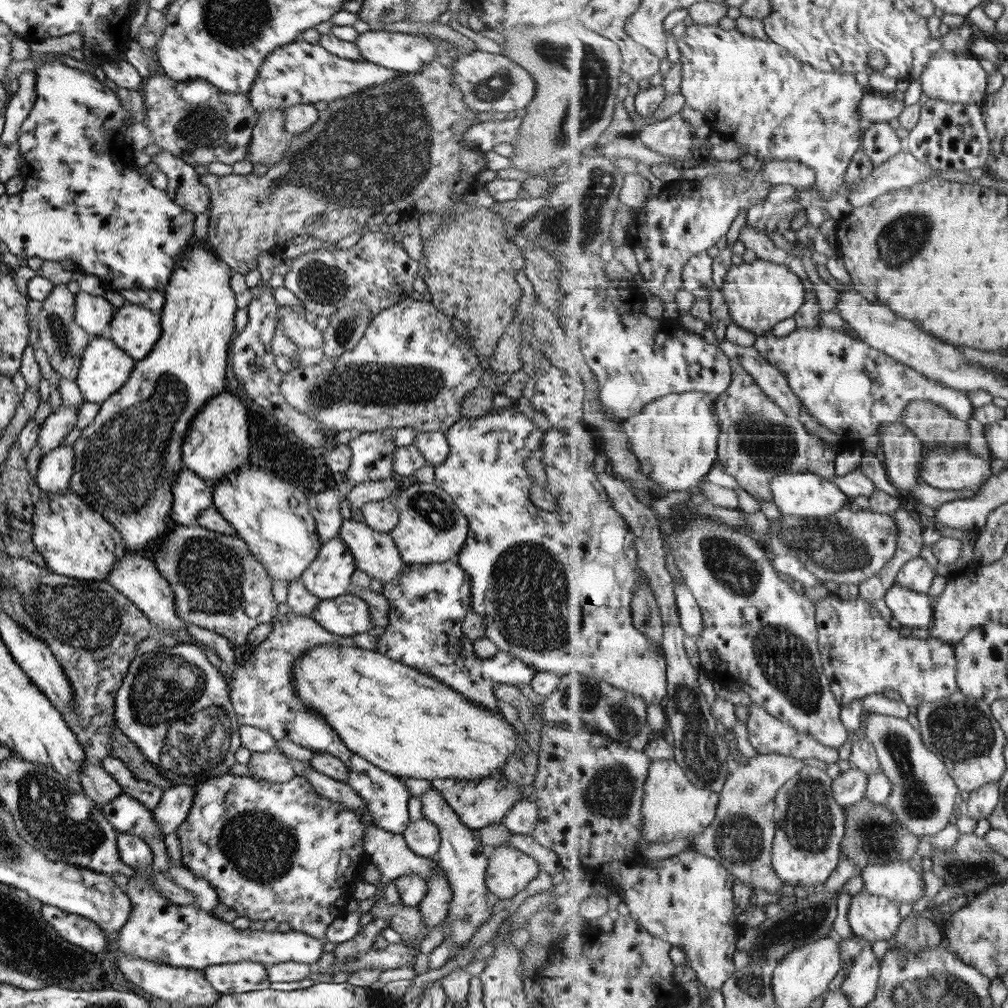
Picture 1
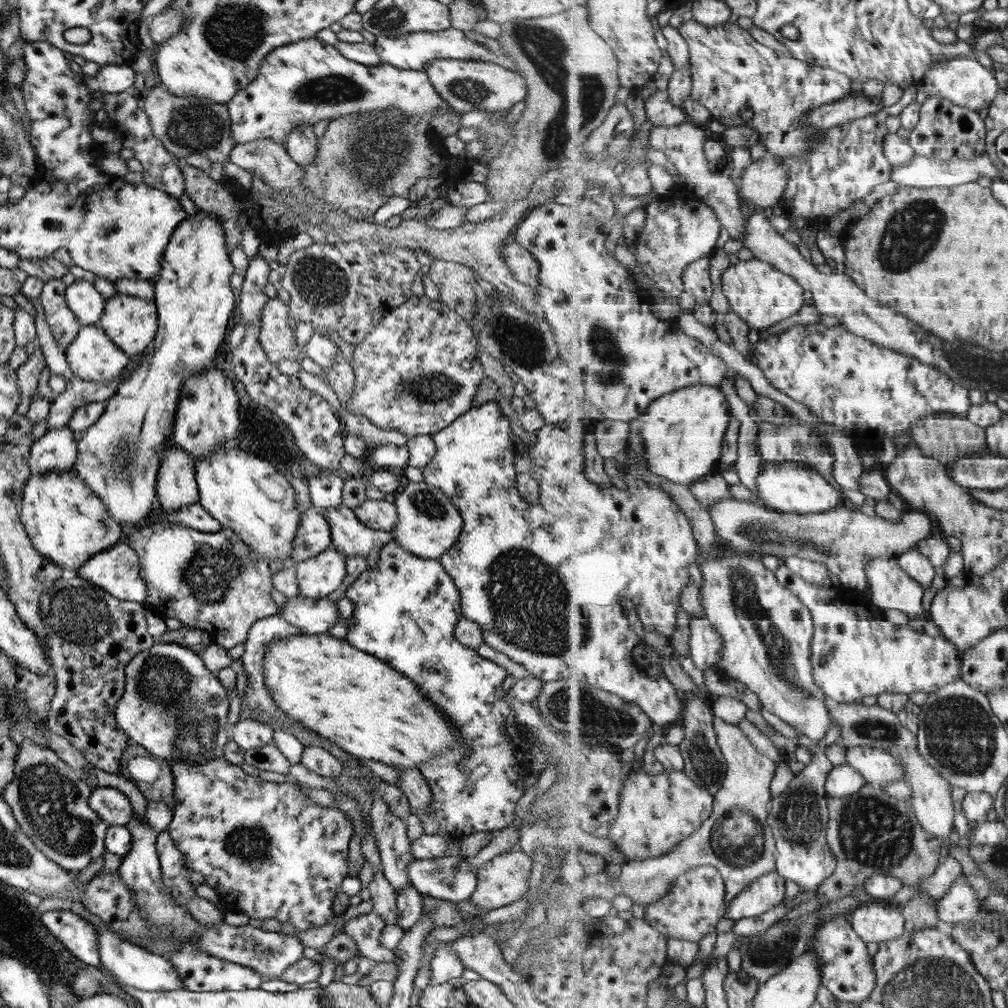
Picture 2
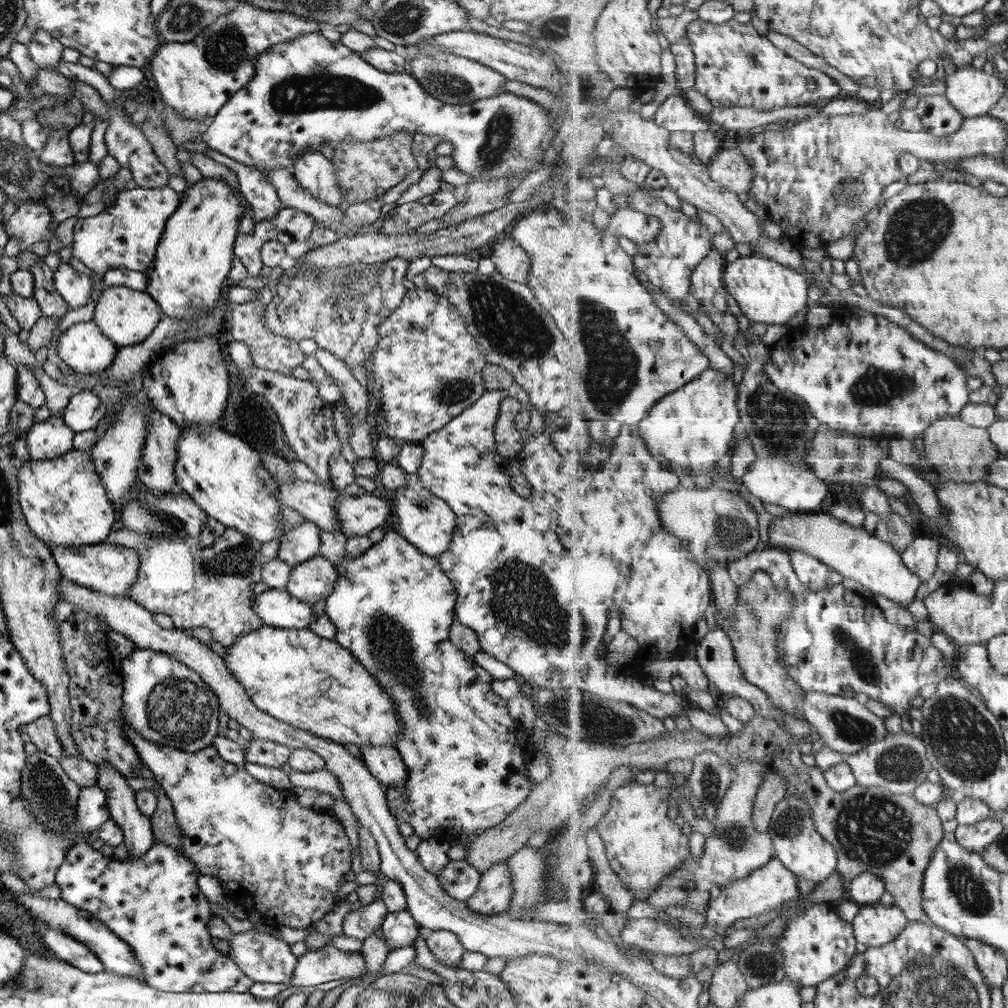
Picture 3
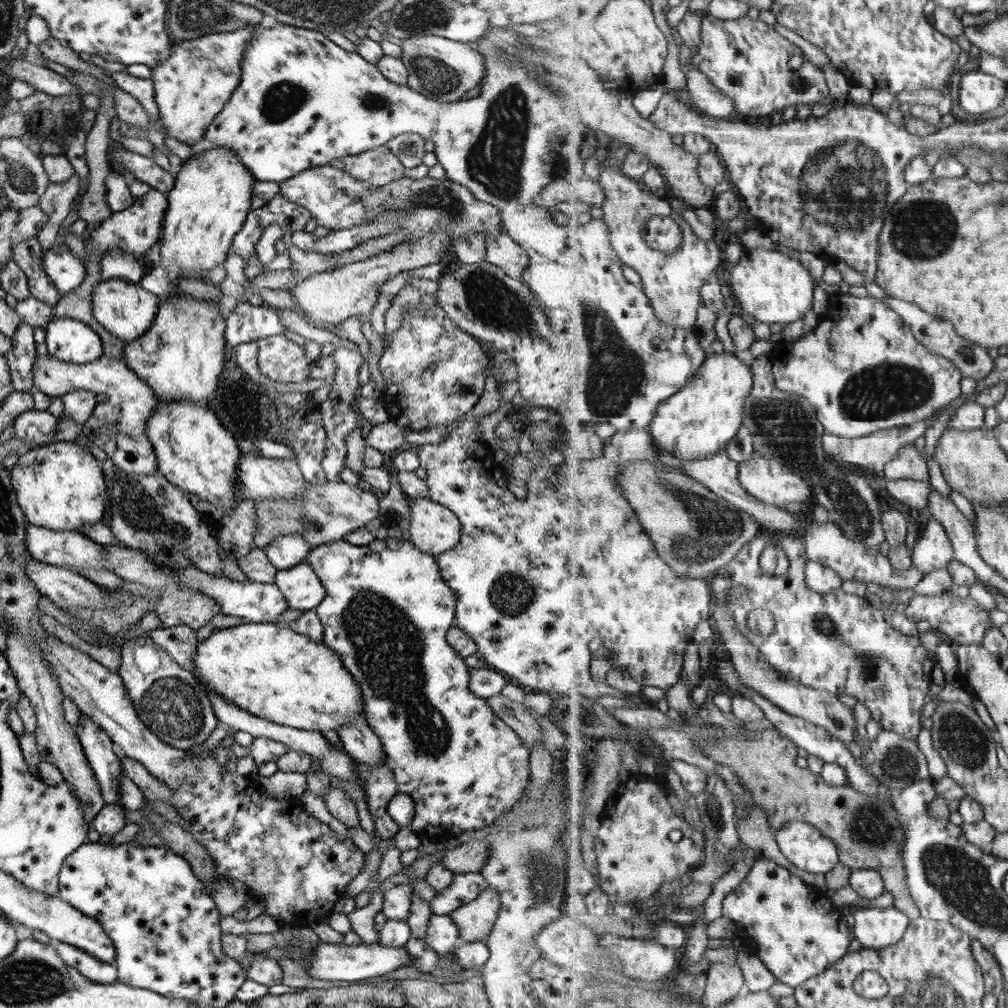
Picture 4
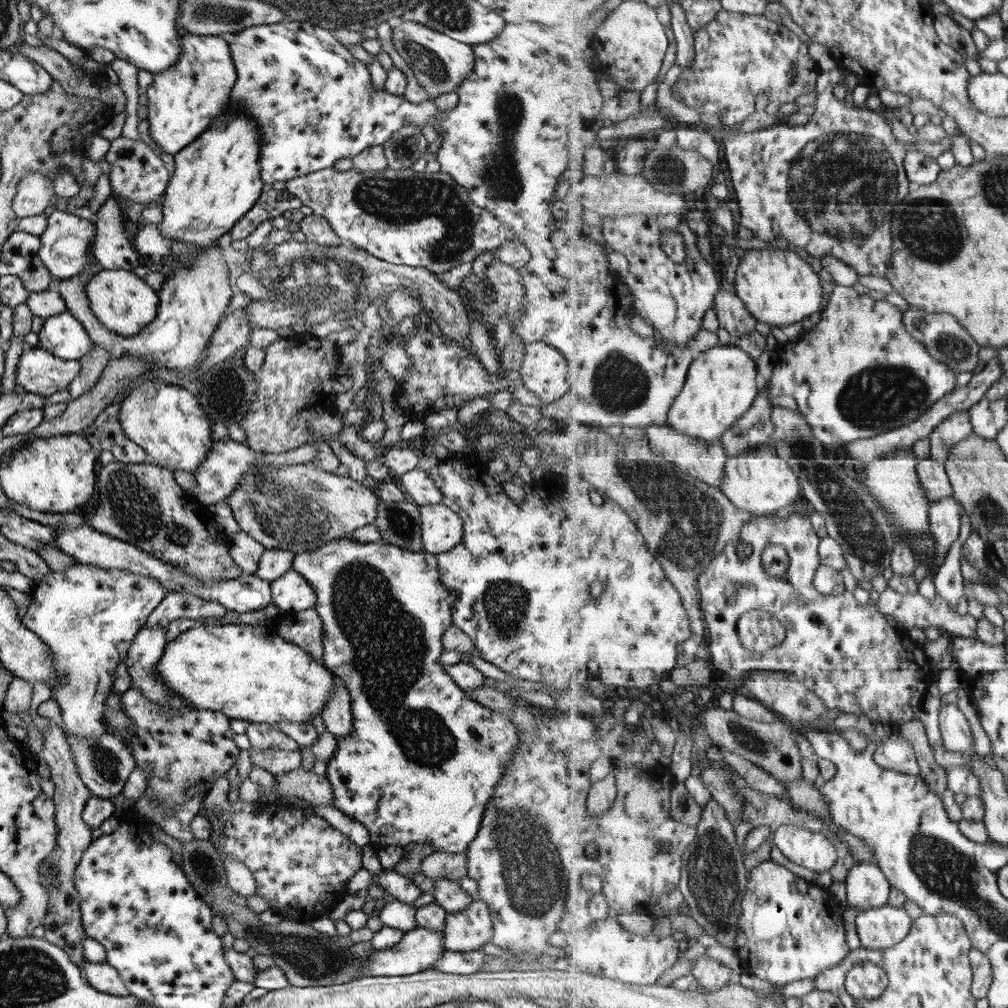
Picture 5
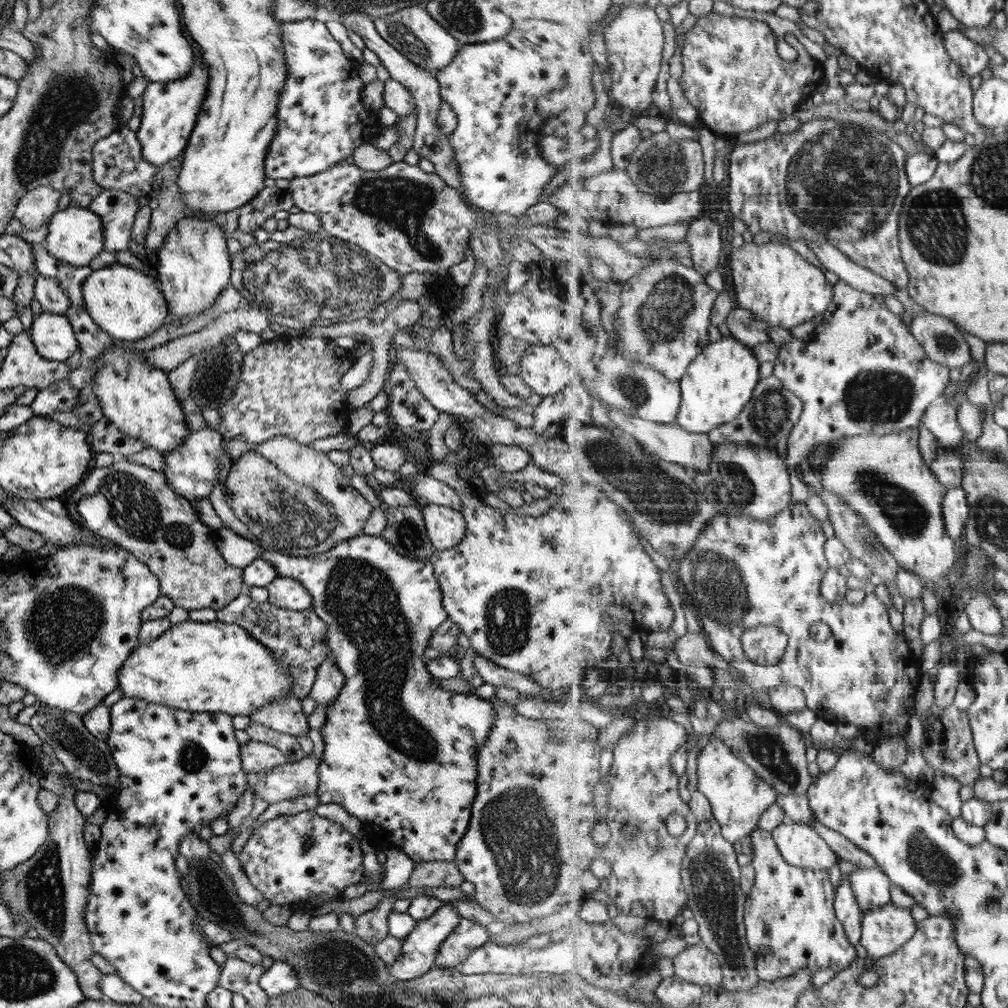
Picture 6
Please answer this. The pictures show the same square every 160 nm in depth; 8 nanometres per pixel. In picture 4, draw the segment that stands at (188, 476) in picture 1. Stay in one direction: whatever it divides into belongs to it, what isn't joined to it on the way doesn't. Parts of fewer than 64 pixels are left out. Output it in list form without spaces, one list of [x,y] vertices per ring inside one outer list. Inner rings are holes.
[[[49,354],[39,356],[31,368],[31,385],[32,392],[43,392],[50,397],[78,389],[104,394],[107,399],[94,406],[90,418],[82,425],[83,437],[91,445],[102,449],[117,471],[138,475],[150,475],[157,471],[156,456],[144,432],[146,418],[152,413],[157,399],[124,363],[103,356],[89,364],[67,364]]]

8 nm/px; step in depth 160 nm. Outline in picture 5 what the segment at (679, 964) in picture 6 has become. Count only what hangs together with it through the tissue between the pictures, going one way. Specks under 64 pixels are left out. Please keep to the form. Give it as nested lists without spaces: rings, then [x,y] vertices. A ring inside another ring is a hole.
[[[701,956],[692,963],[691,973],[699,981],[700,989],[716,991],[728,985],[731,980],[731,970],[721,961],[713,960],[709,956]]]

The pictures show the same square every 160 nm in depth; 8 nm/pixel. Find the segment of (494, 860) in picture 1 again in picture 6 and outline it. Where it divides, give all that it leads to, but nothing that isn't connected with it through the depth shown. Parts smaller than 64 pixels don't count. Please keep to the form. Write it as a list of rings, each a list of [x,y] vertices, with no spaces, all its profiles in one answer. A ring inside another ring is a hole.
[[[461,919],[451,934],[441,942],[434,960],[437,967],[457,967],[469,953],[488,940],[490,928],[481,927],[466,919]]]

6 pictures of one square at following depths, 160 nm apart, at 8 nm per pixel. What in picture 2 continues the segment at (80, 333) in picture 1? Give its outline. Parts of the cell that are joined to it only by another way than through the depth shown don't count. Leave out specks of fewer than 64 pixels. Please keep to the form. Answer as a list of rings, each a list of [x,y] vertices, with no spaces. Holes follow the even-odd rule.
[[[52,278],[42,281],[39,304],[43,312],[43,320],[49,326],[51,336],[57,348],[64,354],[80,327],[76,318],[66,306],[64,298],[65,284],[60,279]]]

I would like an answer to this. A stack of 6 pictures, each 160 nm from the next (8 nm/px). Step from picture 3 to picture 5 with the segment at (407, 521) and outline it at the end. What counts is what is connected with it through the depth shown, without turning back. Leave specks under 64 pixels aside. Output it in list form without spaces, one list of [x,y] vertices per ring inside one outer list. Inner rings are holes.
[[[443,503],[418,506],[424,551],[439,554],[453,548],[462,537],[462,520]]]

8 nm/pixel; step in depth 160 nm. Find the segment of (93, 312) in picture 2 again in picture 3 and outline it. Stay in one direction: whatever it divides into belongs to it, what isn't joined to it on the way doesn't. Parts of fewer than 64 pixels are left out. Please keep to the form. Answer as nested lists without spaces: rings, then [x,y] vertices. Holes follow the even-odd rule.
[[[60,263],[53,273],[53,286],[64,300],[68,310],[79,310],[85,306],[91,294],[91,282],[83,272],[67,263]]]

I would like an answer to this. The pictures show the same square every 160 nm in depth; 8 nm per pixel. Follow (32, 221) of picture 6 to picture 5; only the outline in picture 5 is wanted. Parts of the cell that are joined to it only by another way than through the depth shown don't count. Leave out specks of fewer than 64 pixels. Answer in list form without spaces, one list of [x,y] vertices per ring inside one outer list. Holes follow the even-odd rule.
[[[36,170],[28,172],[17,186],[11,202],[12,211],[17,218],[41,214],[55,198],[52,179]]]

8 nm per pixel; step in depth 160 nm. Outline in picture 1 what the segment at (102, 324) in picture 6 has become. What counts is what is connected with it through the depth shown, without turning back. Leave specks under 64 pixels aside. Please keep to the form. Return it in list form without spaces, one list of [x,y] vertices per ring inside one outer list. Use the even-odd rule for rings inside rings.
[[[124,302],[111,316],[106,337],[133,361],[143,360],[161,336],[159,313]]]

